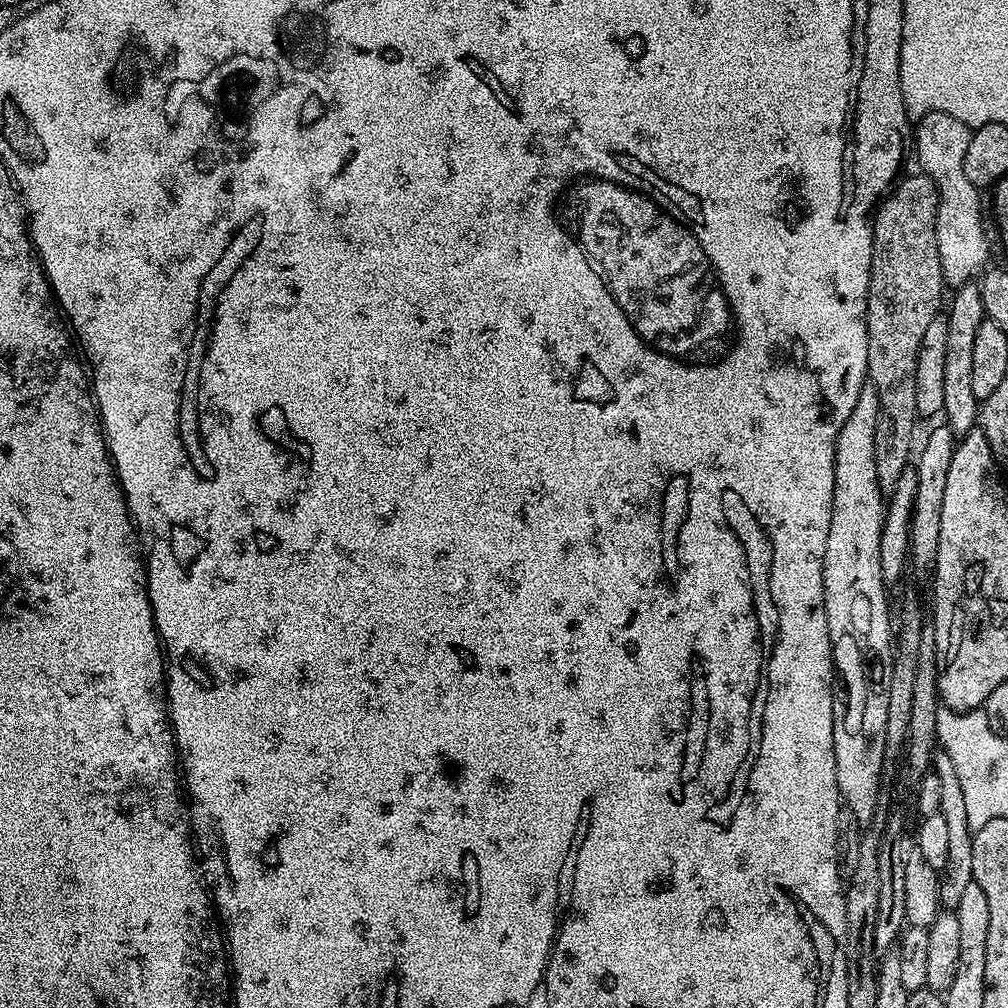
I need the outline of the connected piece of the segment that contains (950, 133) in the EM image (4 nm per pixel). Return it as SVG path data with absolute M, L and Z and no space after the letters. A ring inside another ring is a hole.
M931 112L919 117L916 124L916 160L920 163L919 171L928 176L938 190L938 210L936 211L936 245L938 246L938 262L942 262L942 278L949 289L961 288L964 284L975 281L985 271L988 260L990 242L986 234L982 234L982 222L986 212L980 209L981 189L966 178L966 170L962 170L962 162L966 162L966 146L970 146L973 129L966 122L958 122L950 114Z

